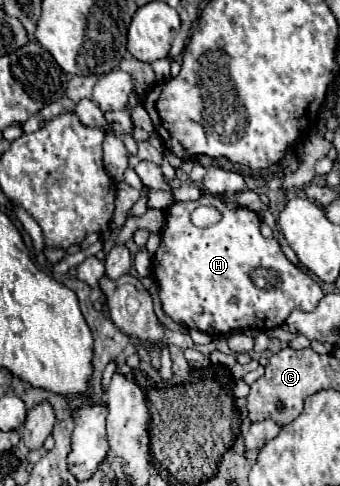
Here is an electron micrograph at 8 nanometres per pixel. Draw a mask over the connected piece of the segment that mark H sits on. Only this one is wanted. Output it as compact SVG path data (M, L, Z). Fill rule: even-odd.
M206 195L188 203L172 203L166 209L166 223L162 227L160 239L162 243L154 253L152 273L160 287L162 307L166 315L172 317L172 321L188 329L200 329L212 337L230 335L232 331L242 331L242 329L268 331L280 327L286 321L286 317L292 313L292 309L300 309L308 313L316 309L320 297L324 297L320 285L286 259L274 237L270 239L262 237L260 217L254 211L244 207L230 211L218 197ZM200 205L210 205L218 209L222 213L222 219L206 229L196 227L190 221L190 215Z

